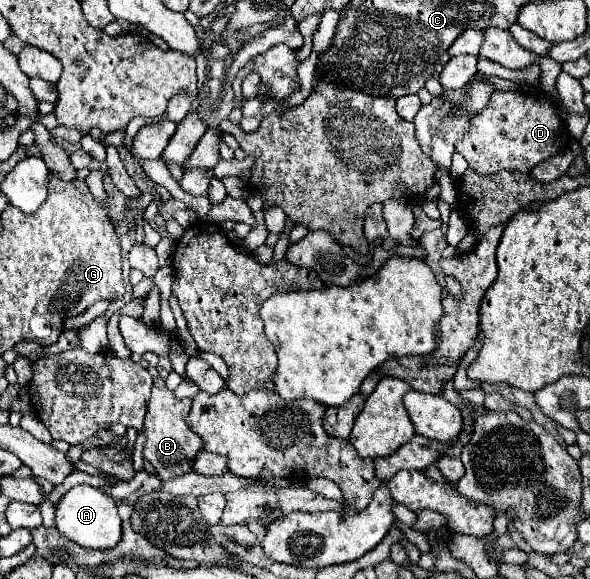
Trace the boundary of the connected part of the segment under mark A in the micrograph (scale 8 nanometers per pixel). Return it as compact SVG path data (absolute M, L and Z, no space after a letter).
M77 485L61 497L55 507L55 527L69 541L89 549L111 549L121 539L121 519L115 501L91 485Z

